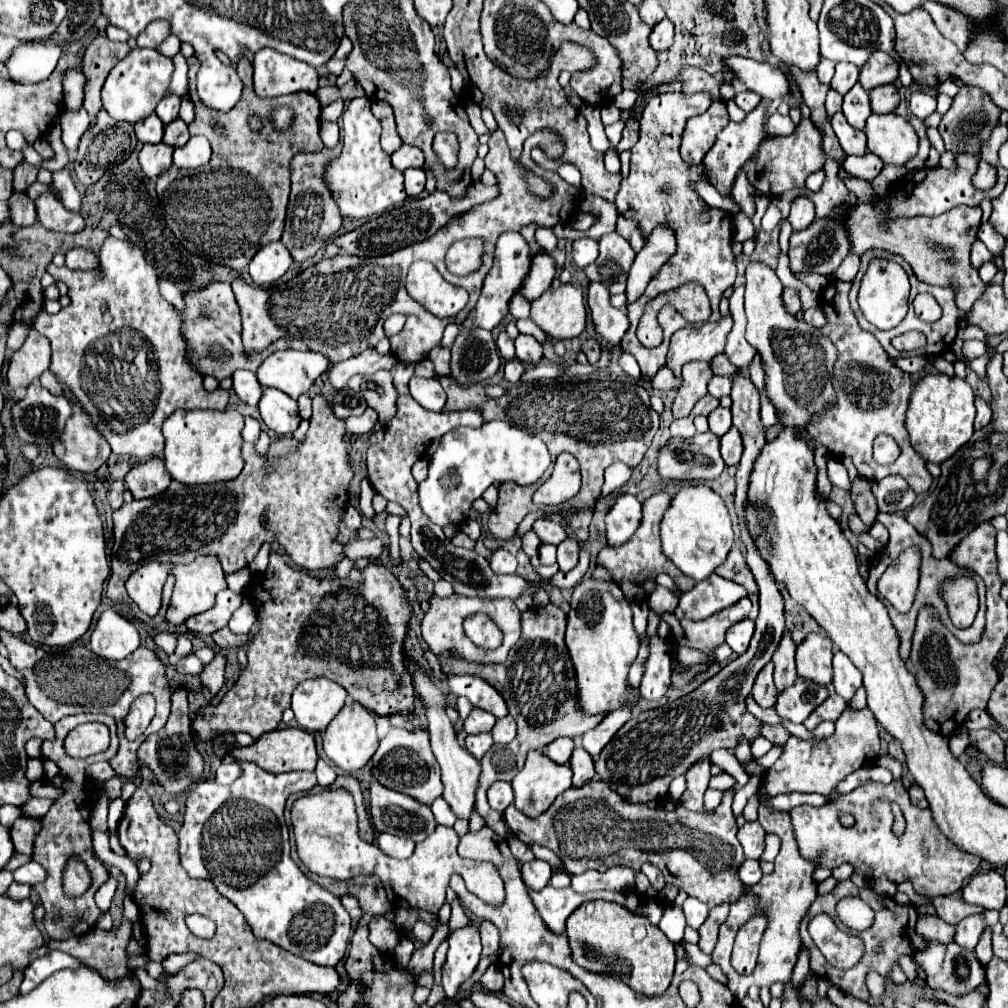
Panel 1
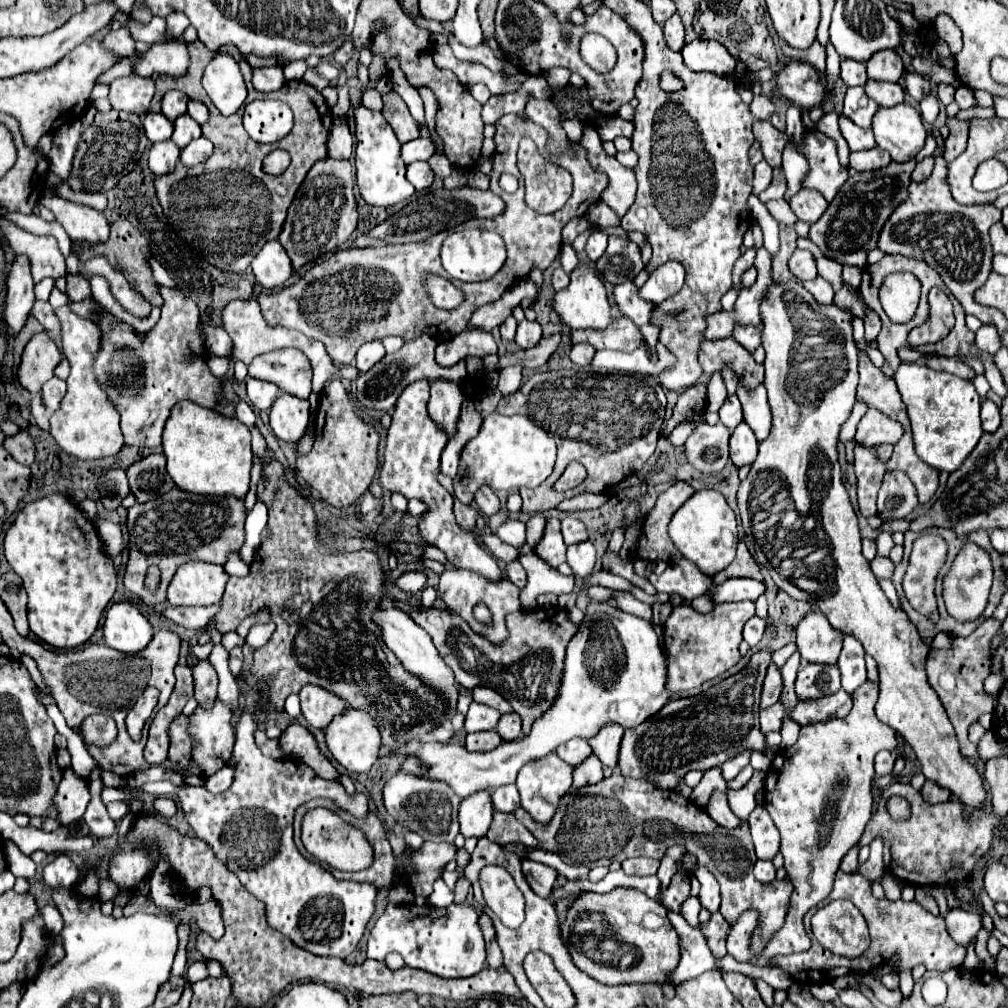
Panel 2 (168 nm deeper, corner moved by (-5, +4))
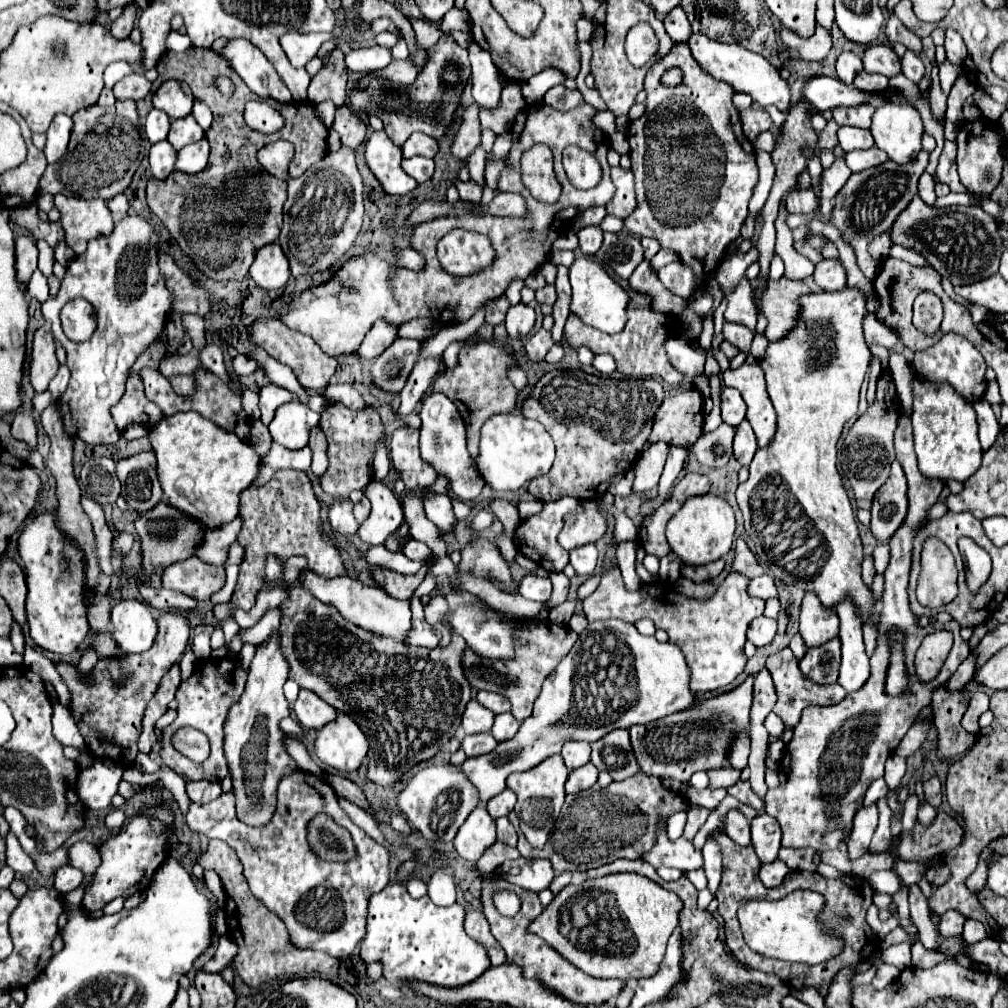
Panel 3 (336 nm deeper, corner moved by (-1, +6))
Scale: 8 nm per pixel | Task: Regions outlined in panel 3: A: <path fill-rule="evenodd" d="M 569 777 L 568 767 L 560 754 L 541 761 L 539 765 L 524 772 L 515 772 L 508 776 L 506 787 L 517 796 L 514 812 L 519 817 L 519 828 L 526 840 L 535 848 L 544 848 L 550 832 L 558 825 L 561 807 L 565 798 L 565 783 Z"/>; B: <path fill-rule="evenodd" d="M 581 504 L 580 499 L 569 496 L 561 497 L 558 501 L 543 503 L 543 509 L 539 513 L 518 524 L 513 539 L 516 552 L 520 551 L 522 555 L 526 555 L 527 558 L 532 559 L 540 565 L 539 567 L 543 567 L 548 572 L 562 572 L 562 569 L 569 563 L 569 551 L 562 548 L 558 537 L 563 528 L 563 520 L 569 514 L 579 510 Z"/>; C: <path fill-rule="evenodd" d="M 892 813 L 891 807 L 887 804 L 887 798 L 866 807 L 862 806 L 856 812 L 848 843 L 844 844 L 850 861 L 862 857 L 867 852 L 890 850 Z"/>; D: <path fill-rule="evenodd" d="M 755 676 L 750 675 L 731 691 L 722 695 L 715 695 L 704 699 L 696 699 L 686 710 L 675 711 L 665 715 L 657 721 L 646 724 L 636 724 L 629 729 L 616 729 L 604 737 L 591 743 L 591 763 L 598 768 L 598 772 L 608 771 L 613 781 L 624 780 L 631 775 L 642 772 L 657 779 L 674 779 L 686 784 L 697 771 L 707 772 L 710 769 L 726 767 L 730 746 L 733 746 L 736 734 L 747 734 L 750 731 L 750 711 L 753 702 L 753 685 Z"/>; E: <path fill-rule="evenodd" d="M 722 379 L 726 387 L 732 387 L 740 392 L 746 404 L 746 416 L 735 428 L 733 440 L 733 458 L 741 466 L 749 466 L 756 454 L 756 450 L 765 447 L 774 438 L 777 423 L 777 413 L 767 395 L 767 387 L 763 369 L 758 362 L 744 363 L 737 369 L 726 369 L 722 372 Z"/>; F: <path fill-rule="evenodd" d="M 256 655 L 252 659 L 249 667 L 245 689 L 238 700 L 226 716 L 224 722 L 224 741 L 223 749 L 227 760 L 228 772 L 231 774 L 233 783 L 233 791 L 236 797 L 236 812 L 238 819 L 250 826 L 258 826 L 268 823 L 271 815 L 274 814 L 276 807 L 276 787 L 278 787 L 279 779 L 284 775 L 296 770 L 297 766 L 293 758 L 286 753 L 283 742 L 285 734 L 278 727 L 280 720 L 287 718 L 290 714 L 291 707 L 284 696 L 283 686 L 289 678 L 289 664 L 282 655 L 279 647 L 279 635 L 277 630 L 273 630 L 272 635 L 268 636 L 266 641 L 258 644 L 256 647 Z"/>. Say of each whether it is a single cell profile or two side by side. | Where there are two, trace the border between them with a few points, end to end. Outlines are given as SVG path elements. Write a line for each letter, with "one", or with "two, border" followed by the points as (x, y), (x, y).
A: one
B: one
C: two, border (877, 803), (877, 823), (867, 847), (868, 851)
D: two, border (628, 730), (633, 757), (639, 771)
E: two, border (745, 417), (753, 432), (759, 447)
F: one

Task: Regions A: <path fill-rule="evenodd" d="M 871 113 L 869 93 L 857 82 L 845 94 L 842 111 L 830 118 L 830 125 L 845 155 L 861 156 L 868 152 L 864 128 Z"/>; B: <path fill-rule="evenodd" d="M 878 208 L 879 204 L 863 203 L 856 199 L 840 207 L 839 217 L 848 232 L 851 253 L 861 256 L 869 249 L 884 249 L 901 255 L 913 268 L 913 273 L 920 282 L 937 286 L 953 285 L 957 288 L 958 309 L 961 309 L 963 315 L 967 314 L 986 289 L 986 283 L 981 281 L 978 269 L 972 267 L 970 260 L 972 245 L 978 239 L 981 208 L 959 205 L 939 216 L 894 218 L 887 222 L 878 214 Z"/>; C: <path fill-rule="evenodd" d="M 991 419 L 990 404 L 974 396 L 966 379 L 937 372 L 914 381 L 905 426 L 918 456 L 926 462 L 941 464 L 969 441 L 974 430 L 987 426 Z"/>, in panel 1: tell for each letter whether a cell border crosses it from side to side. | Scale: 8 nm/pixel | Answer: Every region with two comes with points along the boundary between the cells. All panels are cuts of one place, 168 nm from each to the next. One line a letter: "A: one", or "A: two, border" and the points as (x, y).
A: two, border (842, 111), (845, 119), (853, 127), (863, 130)
B: one
C: two, border (974, 396), (975, 413), (974, 429)

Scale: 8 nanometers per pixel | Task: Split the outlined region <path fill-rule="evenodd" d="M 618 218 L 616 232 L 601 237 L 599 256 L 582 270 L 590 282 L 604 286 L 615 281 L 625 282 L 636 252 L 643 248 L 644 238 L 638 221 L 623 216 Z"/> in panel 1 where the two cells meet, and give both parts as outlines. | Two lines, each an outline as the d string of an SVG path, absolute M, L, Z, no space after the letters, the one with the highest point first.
M619 216L616 226L616 233L621 235L629 241L632 249L635 252L638 252L643 248L644 238L642 238L642 231L638 228L638 221L632 220L630 218L623 218L623 216Z
M614 232L601 237L598 246L599 256L582 270L587 279L604 286L625 282L636 255L629 241Z

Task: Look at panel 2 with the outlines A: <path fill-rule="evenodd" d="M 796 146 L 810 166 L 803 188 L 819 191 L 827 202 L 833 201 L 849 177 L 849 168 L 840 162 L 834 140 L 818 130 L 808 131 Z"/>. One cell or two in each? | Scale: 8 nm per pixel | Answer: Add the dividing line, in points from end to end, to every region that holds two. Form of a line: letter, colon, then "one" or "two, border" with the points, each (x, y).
A: one

